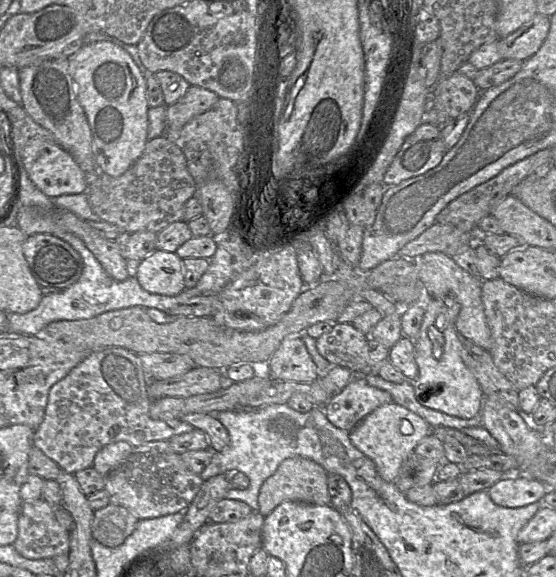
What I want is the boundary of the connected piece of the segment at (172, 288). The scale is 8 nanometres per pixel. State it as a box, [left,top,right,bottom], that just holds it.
[137,250,186,296]

